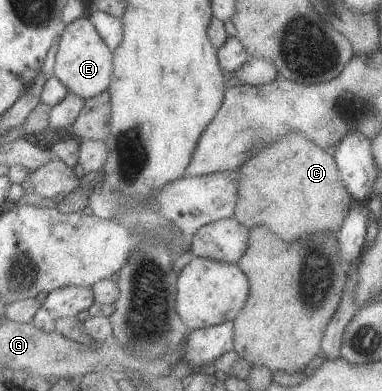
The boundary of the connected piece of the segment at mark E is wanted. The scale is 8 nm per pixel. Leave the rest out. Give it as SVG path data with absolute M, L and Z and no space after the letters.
M90 16L81 17L61 32L55 76L73 93L84 100L102 95L111 88L115 72L114 51L102 39Z

